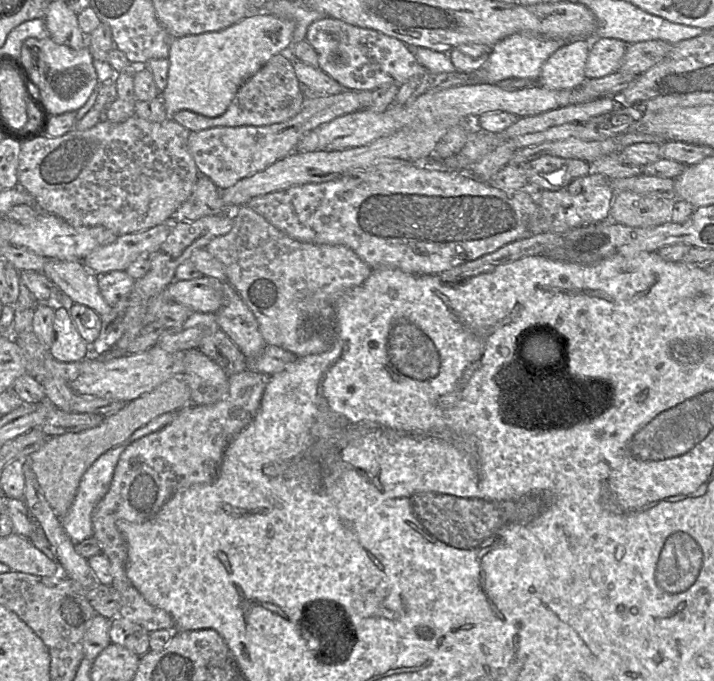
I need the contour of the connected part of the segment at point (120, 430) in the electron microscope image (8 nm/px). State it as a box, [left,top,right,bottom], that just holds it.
[29,377,191,518]

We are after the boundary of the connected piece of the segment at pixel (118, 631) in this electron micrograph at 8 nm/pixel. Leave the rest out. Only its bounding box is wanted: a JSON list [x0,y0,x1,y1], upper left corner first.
[110,617,150,656]

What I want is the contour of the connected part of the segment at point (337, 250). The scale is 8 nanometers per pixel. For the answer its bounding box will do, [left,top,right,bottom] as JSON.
[204,206,372,357]

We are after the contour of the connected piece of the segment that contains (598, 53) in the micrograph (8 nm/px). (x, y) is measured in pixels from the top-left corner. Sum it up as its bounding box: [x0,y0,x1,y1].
[585,38,628,80]

